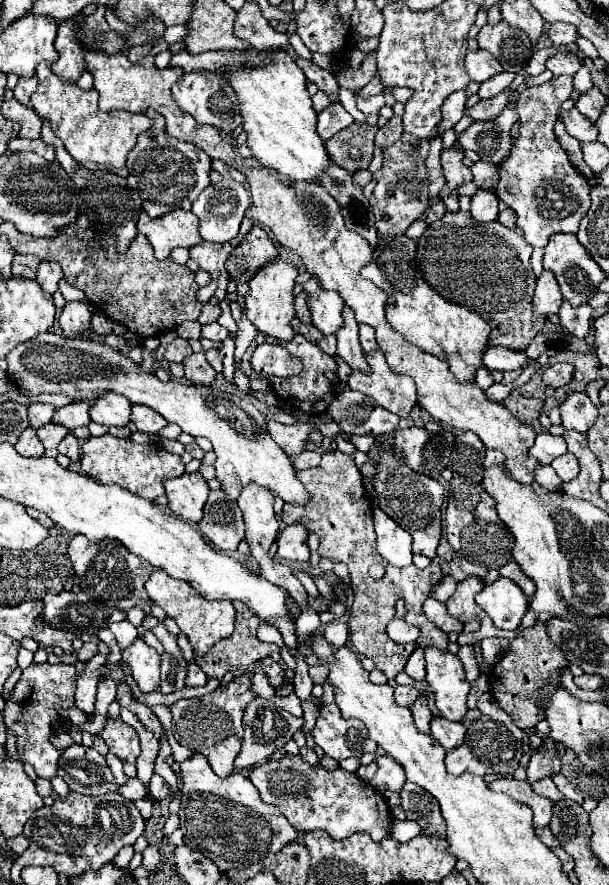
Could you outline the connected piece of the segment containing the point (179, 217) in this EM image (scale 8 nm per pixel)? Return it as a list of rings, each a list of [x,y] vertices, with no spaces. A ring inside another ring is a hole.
[[[144,210],[138,218],[138,232],[144,234],[152,248],[156,260],[166,260],[176,246],[192,248],[202,242],[198,232],[198,218],[192,212],[172,210],[166,216],[152,220]]]

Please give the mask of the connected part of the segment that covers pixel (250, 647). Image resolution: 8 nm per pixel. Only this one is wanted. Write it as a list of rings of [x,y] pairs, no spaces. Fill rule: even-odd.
[[[234,602],[234,608],[238,610],[238,620],[236,620],[234,634],[230,638],[224,638],[222,642],[216,642],[204,658],[196,658],[198,666],[206,672],[208,678],[222,678],[228,670],[234,670],[234,672],[240,672],[240,674],[242,672],[252,672],[254,662],[258,662],[260,658],[270,656],[272,652],[278,652],[276,644],[266,644],[266,642],[260,642],[256,638],[256,628],[262,624],[260,618],[250,614],[248,606],[242,604],[242,602]]]

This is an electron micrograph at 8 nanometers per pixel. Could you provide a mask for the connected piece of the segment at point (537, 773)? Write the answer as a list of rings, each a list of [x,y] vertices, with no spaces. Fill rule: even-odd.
[[[548,738],[546,748],[538,748],[538,752],[530,758],[528,764],[528,782],[536,782],[540,778],[552,778],[554,774],[560,772],[560,760],[558,760],[558,752],[556,752],[556,744],[552,742],[552,738]]]

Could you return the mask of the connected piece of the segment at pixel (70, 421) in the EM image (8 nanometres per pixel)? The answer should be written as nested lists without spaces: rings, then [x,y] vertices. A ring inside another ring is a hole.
[[[74,402],[74,404],[68,404],[64,408],[58,408],[52,422],[62,424],[68,430],[74,430],[78,426],[88,426],[90,424],[88,410],[90,410],[88,402]]]

